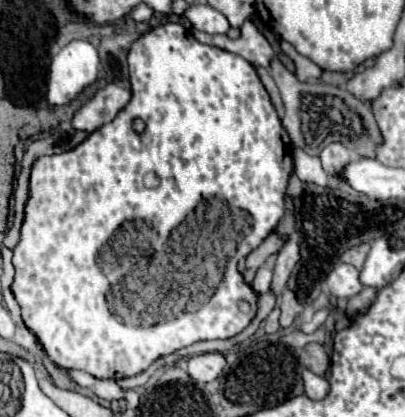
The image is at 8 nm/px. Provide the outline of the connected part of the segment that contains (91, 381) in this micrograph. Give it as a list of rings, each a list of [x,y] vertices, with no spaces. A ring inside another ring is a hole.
[[[69,371],[69,373],[71,373],[71,379],[81,387],[93,387],[95,385],[95,377],[85,373],[85,371]]]

